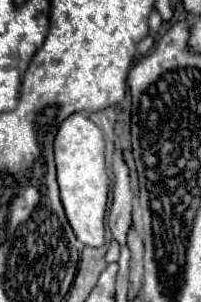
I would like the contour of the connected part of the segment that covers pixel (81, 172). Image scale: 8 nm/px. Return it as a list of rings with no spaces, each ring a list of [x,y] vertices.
[[[79,112],[71,114],[59,126],[59,132],[55,136],[55,164],[61,188],[61,202],[77,240],[81,240],[85,246],[103,246],[105,208],[107,208],[107,190],[109,190],[103,132],[87,116]]]

